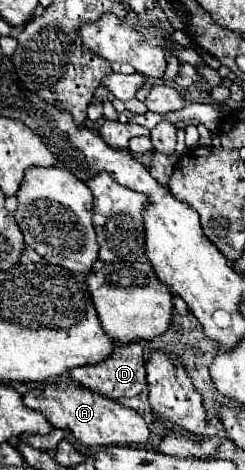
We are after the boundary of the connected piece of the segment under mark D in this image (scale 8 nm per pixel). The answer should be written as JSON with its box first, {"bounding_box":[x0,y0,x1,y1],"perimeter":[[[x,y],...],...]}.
{"bounding_box":[71,342,147,398],"perimeter":[[[131,342],[131,344],[119,344],[115,346],[113,354],[109,358],[105,358],[99,364],[89,364],[89,366],[79,366],[71,370],[71,378],[107,398],[135,398],[143,392],[147,380],[145,380],[145,360],[143,360],[143,348],[139,342]]]}

